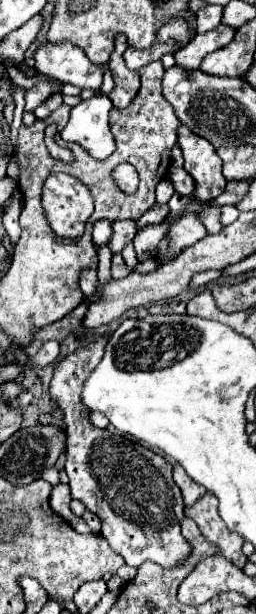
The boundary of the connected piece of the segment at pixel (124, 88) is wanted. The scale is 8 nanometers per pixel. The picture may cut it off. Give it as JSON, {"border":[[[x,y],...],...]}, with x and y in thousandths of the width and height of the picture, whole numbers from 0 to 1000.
{"border":[[[453,57],[453,80],[438,83],[430,99],[422,99],[422,109],[445,125],[445,145],[438,151],[414,155],[438,161],[438,171],[453,178],[484,178],[531,158],[547,145],[547,122],[484,106],[477,86],[492,77],[500,77],[500,67],[484,64],[484,57]]]}

